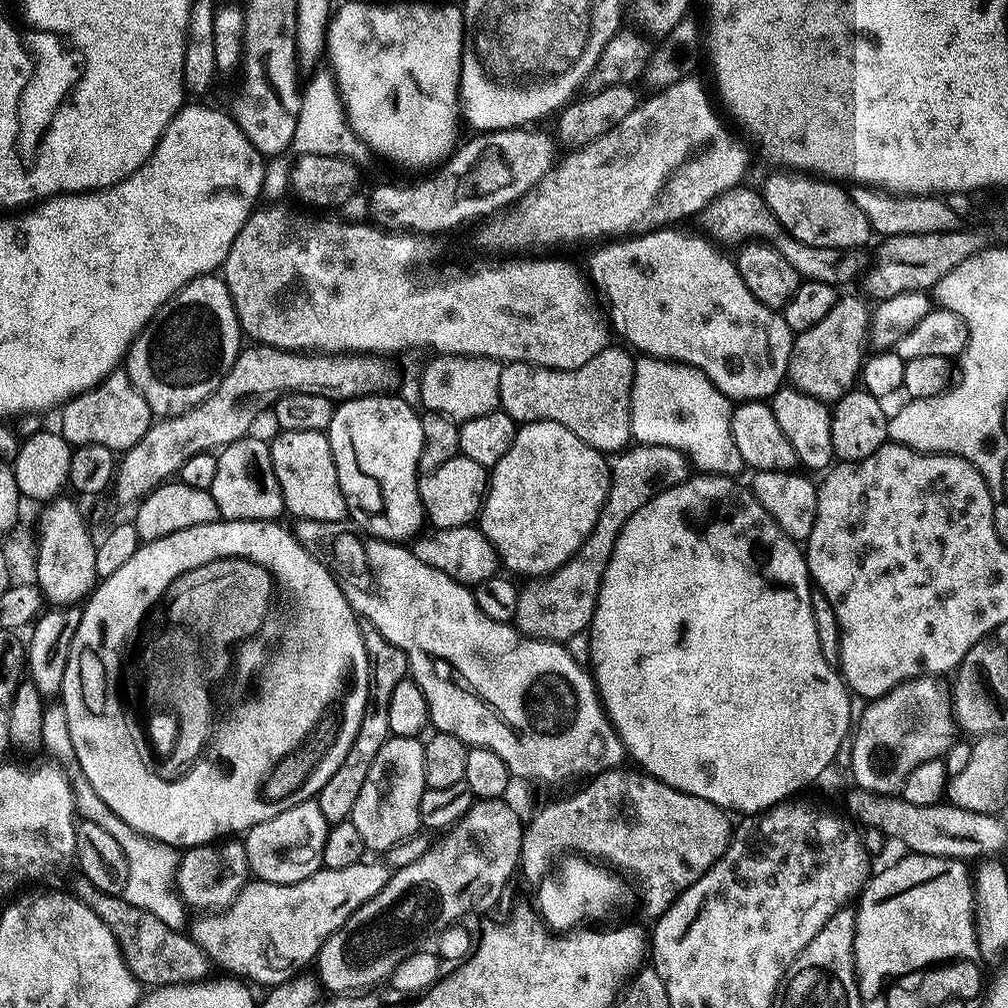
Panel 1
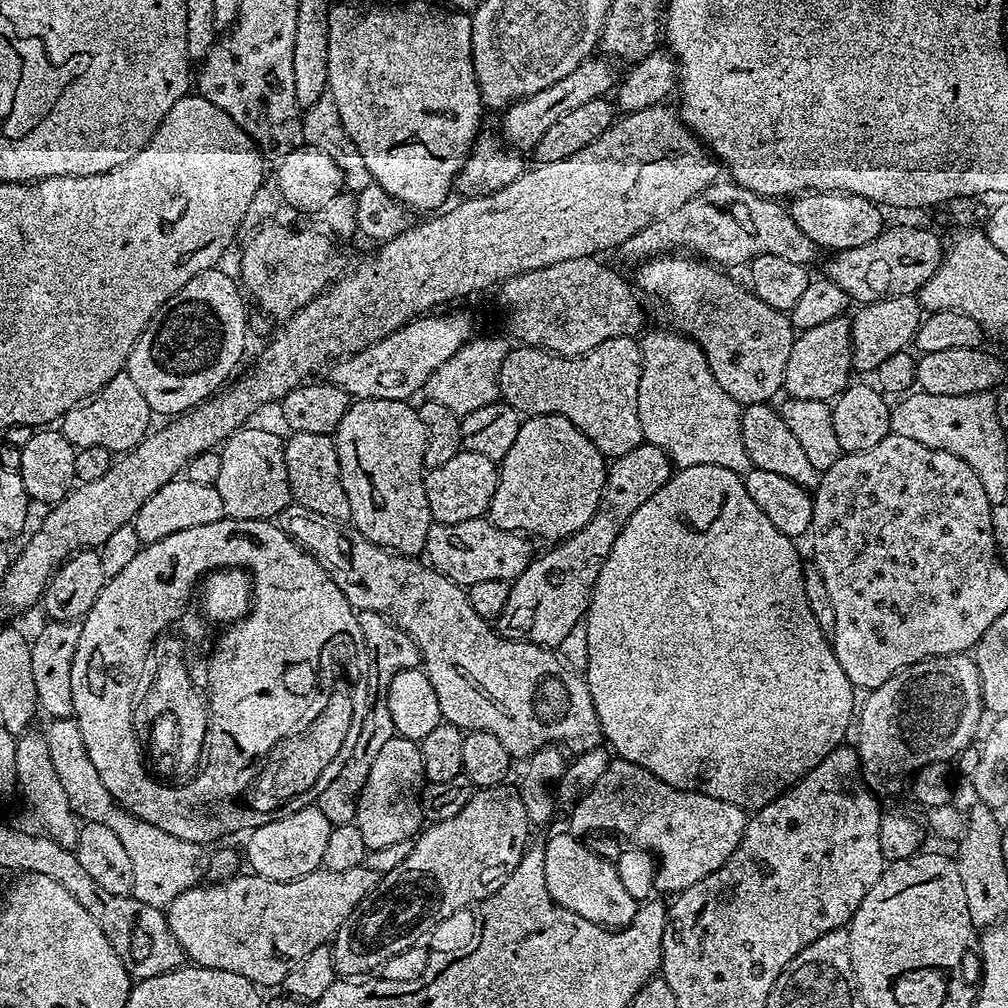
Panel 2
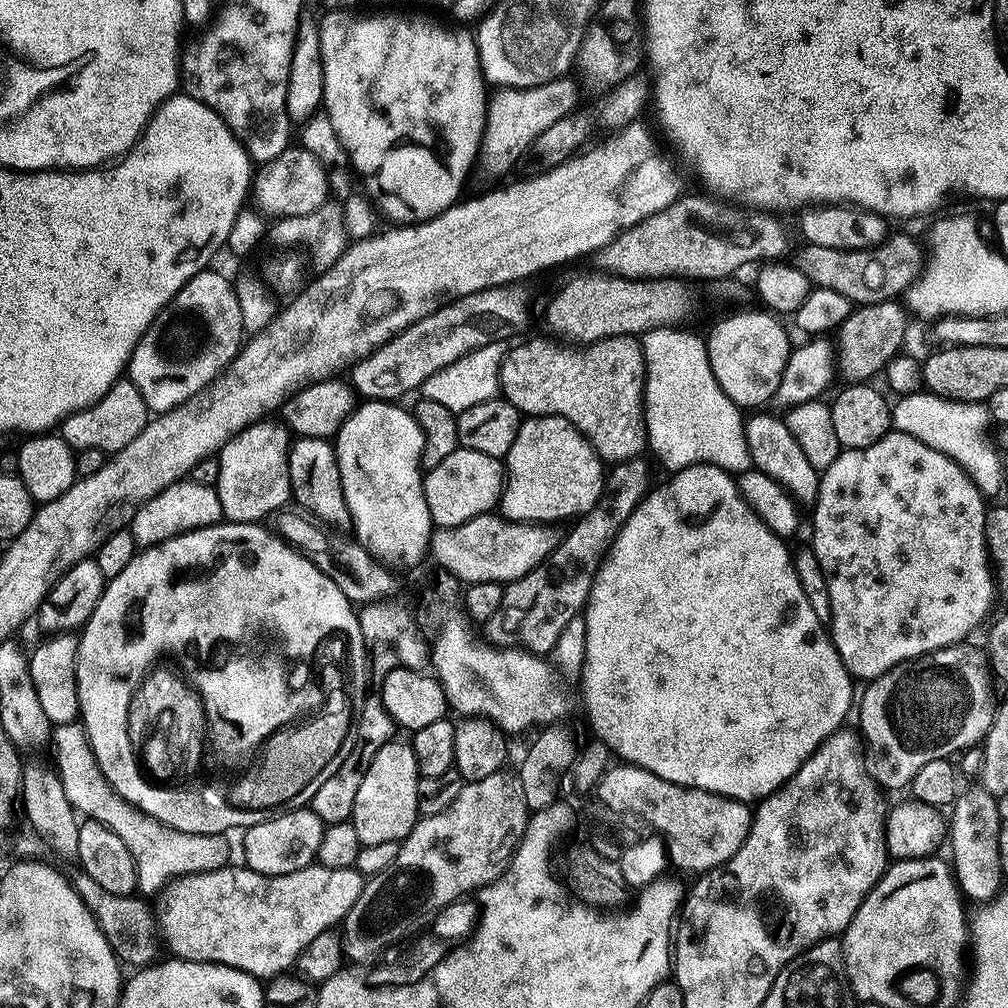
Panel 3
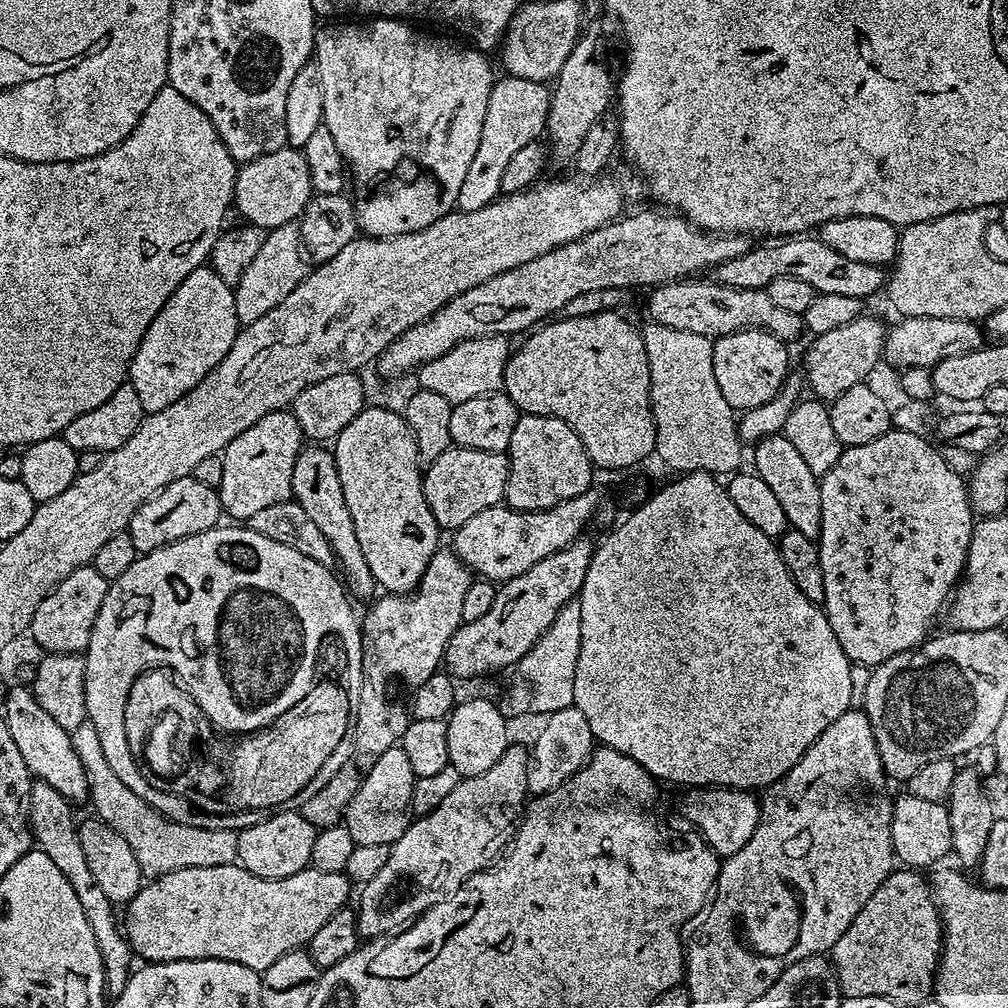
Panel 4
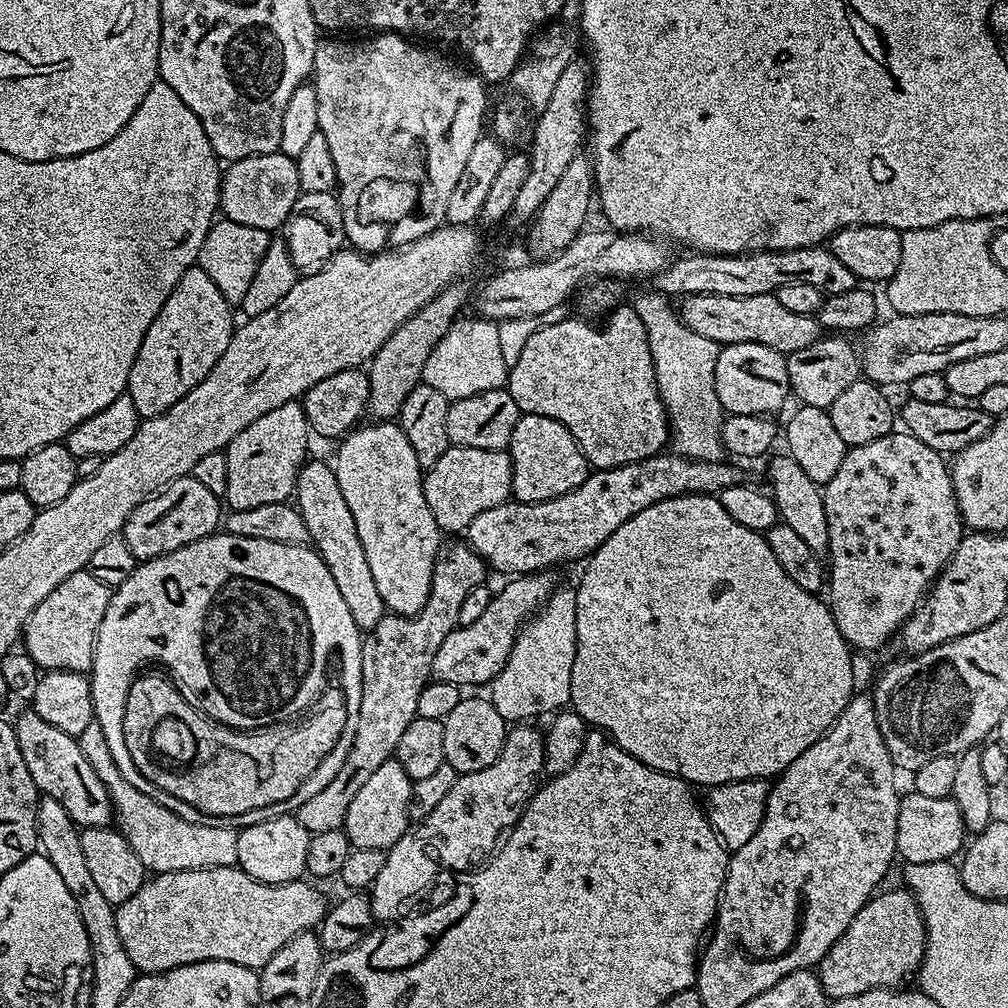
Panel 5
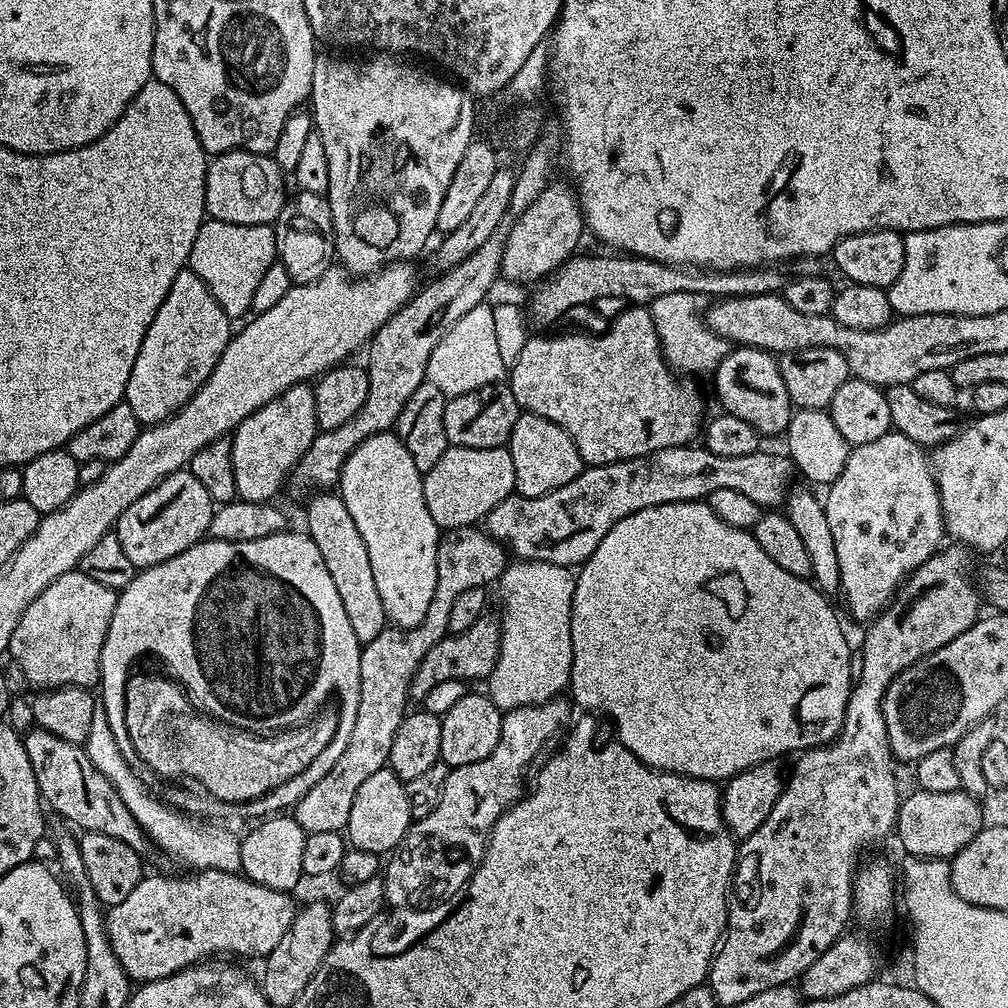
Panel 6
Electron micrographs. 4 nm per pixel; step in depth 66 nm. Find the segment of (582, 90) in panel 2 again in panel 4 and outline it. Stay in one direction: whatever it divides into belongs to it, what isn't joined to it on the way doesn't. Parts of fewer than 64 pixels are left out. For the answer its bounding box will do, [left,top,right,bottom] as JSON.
[456,74,550,212]

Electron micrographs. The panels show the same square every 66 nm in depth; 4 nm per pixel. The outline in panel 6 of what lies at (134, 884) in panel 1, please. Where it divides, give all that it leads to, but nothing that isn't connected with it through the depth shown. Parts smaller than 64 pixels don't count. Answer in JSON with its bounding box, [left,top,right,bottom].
[82,710,242,872]

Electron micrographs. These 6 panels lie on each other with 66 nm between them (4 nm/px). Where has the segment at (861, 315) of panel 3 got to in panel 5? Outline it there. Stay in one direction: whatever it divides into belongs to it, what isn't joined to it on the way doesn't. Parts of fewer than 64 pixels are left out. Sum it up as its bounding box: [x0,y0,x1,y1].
[787,334,862,410]

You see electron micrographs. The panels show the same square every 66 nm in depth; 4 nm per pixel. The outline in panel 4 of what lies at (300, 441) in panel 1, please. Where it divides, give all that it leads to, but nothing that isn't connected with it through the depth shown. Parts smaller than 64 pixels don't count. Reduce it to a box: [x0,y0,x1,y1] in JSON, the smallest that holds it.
[292,446,378,602]

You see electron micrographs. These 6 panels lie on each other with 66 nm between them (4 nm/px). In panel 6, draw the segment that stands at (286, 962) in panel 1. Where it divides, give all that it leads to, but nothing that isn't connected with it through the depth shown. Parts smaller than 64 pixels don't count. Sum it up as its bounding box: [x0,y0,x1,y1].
[107,868,298,982]

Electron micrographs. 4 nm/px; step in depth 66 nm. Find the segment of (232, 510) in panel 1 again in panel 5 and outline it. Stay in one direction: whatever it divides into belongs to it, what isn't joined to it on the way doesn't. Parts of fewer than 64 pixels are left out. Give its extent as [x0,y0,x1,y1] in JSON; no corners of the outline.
[226,400,310,510]

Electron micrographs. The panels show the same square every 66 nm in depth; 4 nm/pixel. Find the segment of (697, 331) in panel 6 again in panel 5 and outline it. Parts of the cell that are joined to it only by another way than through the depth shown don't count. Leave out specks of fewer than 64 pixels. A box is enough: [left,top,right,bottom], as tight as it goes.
[630,290,726,460]

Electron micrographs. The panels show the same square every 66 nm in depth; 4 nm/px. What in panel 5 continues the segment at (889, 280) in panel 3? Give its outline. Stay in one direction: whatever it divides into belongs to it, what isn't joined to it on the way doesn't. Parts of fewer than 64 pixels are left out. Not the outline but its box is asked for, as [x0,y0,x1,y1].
[651,246,858,298]

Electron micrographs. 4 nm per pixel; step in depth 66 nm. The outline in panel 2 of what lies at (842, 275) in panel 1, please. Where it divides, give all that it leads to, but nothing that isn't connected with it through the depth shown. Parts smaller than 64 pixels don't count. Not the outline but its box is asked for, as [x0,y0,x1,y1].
[618,182,818,270]

